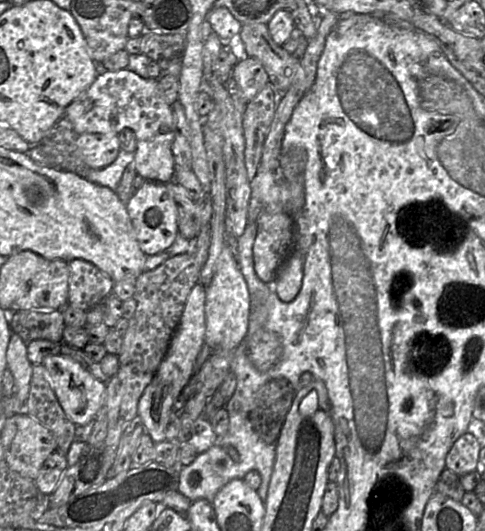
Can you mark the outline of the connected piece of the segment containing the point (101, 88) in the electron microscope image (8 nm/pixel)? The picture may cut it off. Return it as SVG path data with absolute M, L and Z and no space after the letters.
M127 68L118 71L101 70L93 84L66 108L64 116L78 135L105 133L118 136L123 129L131 129L136 136L134 166L137 174L146 181L174 181L175 118L172 106L159 90L158 79L142 78Z

